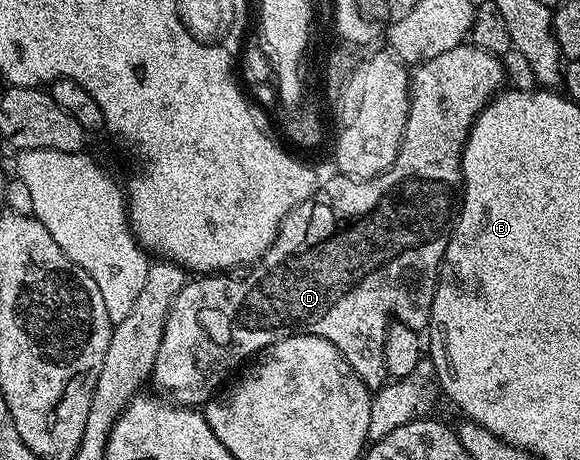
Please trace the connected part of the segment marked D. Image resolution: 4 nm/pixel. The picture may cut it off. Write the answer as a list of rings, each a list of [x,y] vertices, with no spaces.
[[[463,43],[450,48],[450,51],[445,51],[428,61],[417,64],[410,77],[410,100],[404,138],[400,140],[400,150],[394,159],[394,163],[385,173],[379,173],[376,177],[357,179],[335,175],[336,177],[330,178],[325,185],[323,182],[316,192],[310,195],[310,199],[306,199],[294,211],[285,213],[284,221],[280,225],[274,243],[264,252],[263,257],[251,266],[252,274],[249,277],[200,275],[192,279],[196,281],[189,280],[184,284],[182,291],[178,293],[178,299],[172,304],[170,315],[166,321],[166,331],[162,335],[162,347],[158,347],[158,359],[152,364],[151,384],[156,384],[161,389],[159,392],[177,405],[200,407],[211,401],[221,386],[233,376],[232,369],[237,368],[236,370],[239,370],[245,362],[255,358],[260,350],[265,349],[268,345],[273,345],[275,341],[280,341],[283,337],[290,337],[293,333],[309,333],[334,343],[334,347],[338,347],[338,351],[346,359],[346,363],[350,363],[350,367],[356,372],[358,379],[362,379],[362,383],[369,391],[377,391],[383,388],[389,380],[386,371],[386,355],[384,354],[384,336],[390,322],[401,321],[403,325],[413,327],[427,326],[430,303],[436,294],[436,279],[440,277],[439,268],[444,261],[446,247],[450,243],[452,228],[456,226],[458,202],[462,197],[464,144],[468,138],[468,132],[472,130],[472,122],[475,121],[477,115],[488,106],[493,97],[505,88],[504,63],[501,58],[482,51],[476,45]]]

